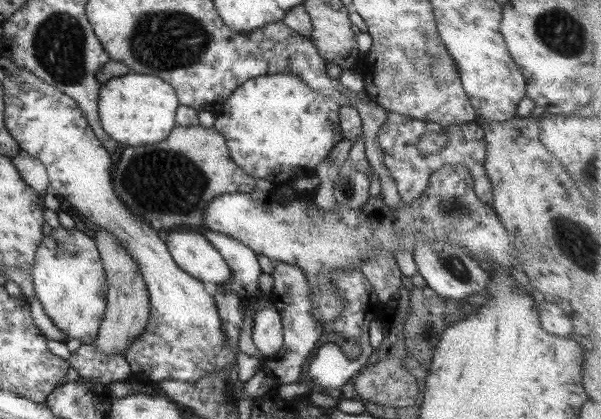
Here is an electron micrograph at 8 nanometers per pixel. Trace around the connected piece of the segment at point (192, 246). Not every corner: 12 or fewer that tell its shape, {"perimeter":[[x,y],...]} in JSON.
{"perimeter":[[175,231],[166,244],[195,279],[232,281],[231,267],[201,233]]}

